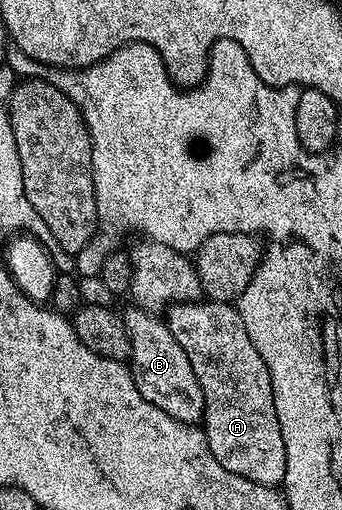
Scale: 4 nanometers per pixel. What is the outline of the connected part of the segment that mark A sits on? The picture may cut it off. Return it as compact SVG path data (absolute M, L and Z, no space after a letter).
M185 301L170 306L165 323L172 335L176 335L176 343L184 347L184 355L188 355L192 371L196 371L200 391L204 391L204 432L216 463L232 471L232 475L240 475L252 483L281 486L282 480L286 478L286 448L284 435L280 431L280 419L274 406L272 383L268 367L264 359L260 359L260 351L256 351L252 339L248 339L248 331L244 331L244 319L240 319L237 308L225 301Z

